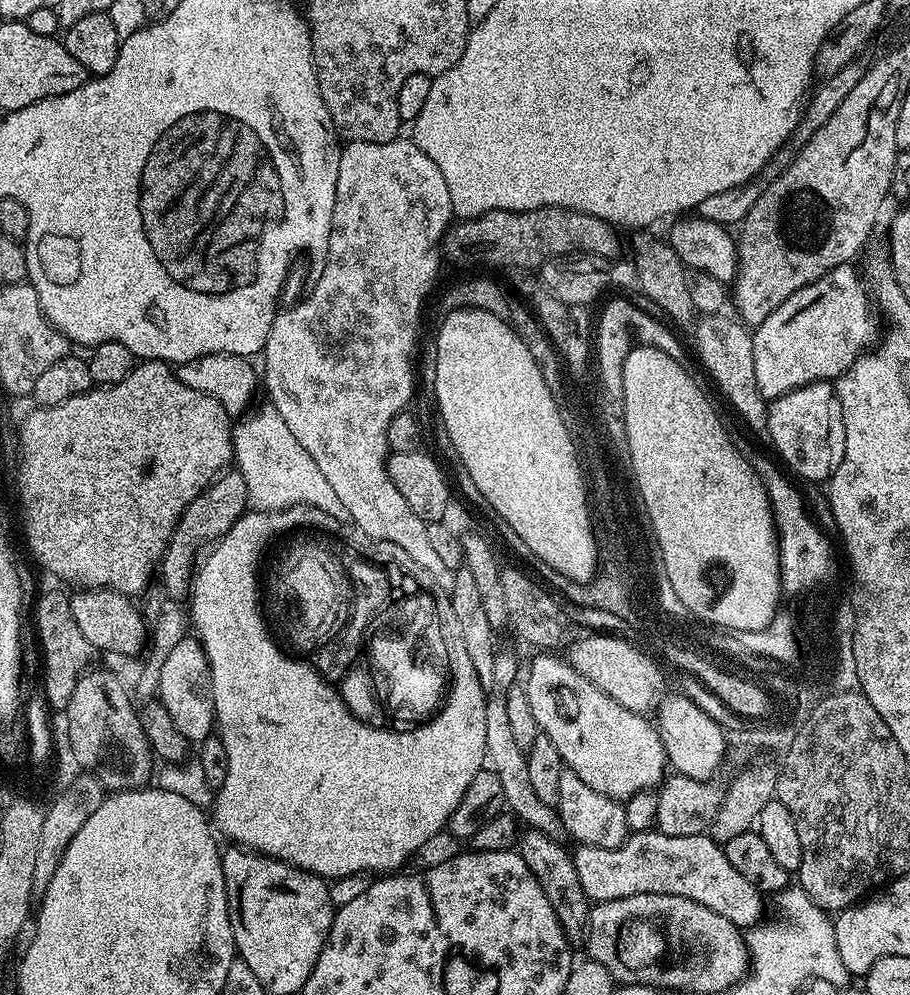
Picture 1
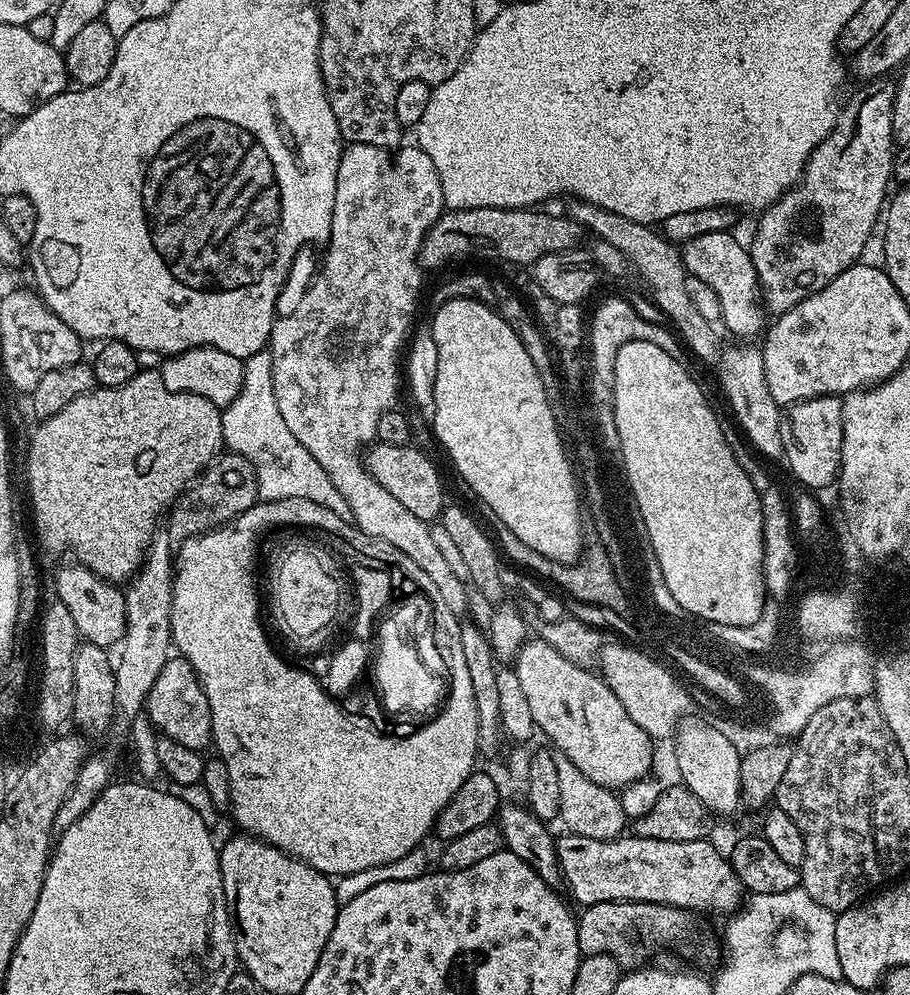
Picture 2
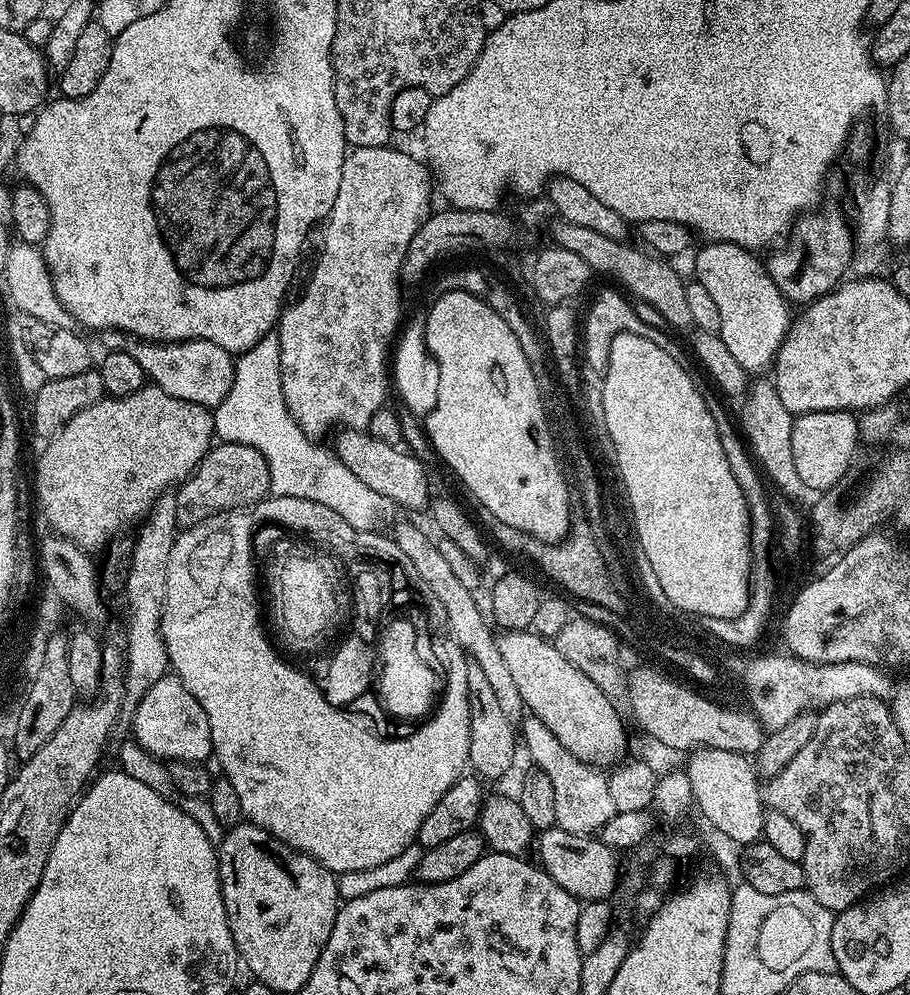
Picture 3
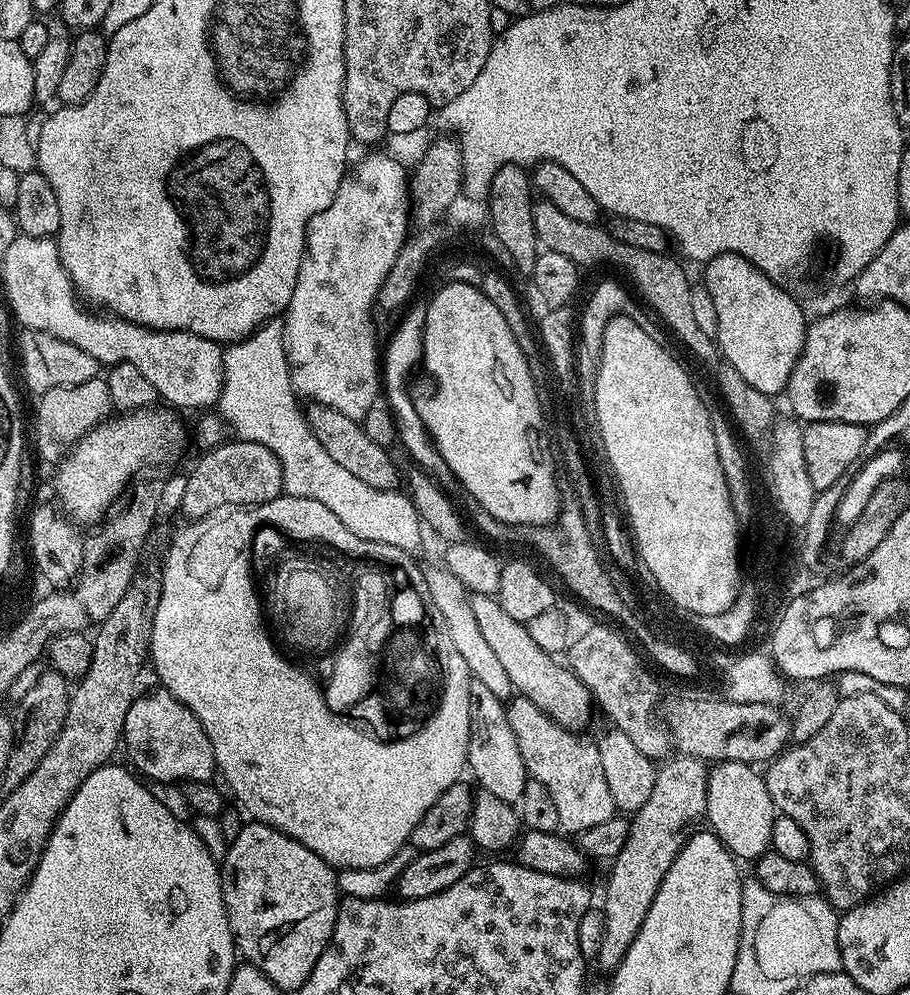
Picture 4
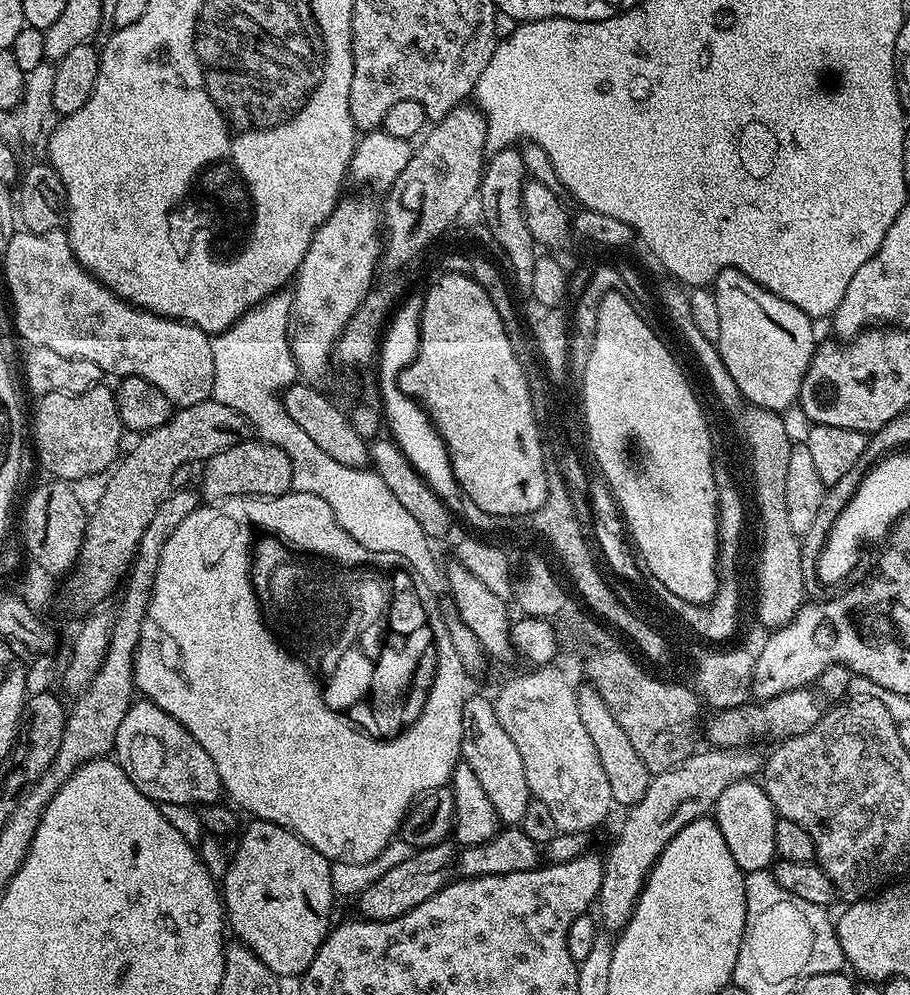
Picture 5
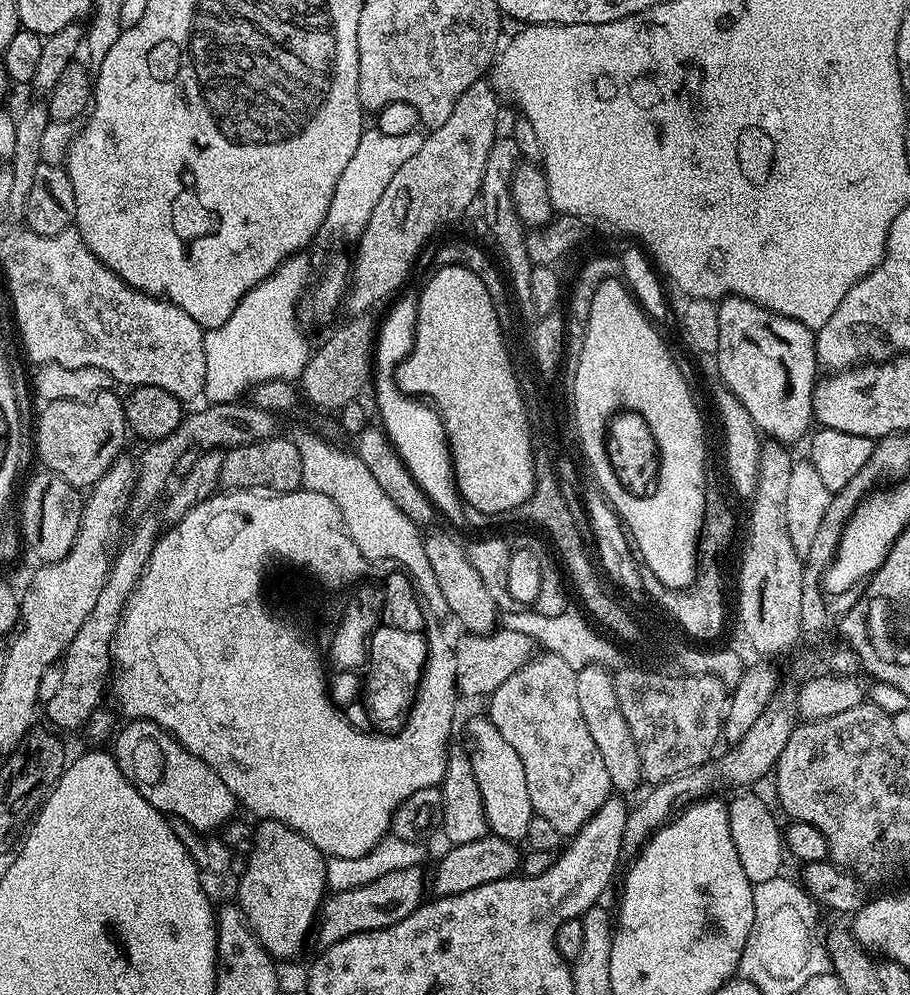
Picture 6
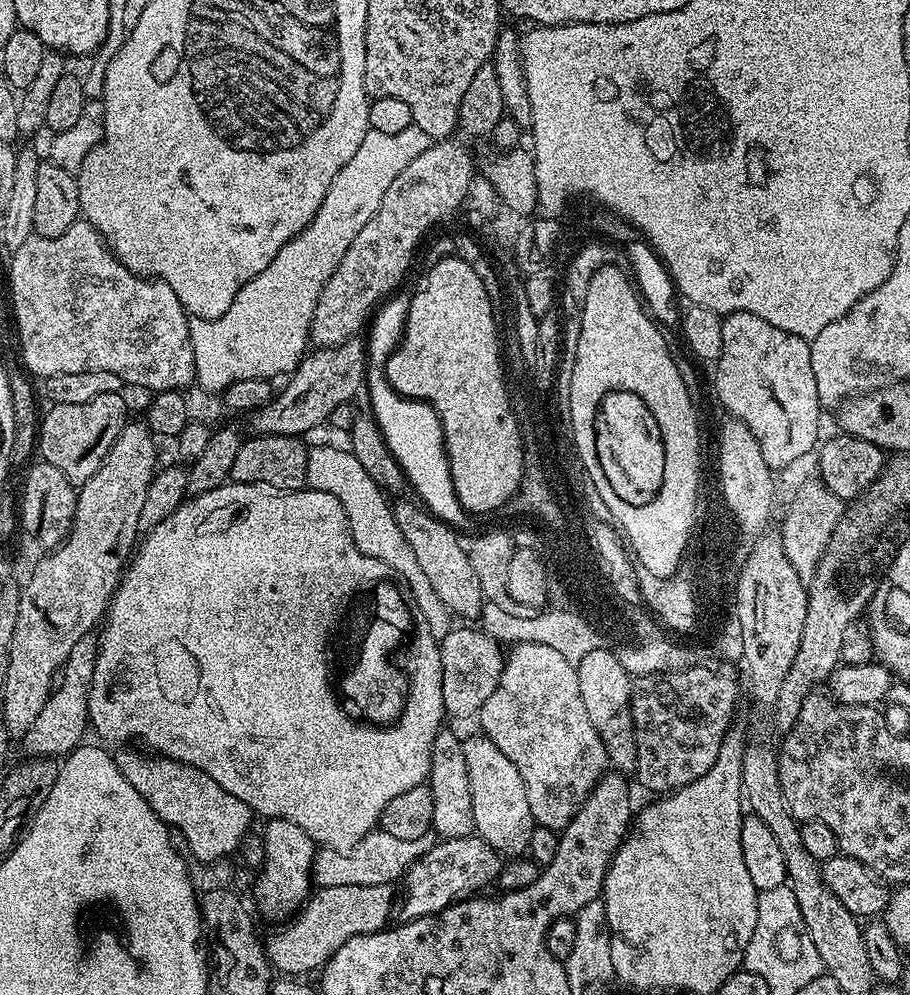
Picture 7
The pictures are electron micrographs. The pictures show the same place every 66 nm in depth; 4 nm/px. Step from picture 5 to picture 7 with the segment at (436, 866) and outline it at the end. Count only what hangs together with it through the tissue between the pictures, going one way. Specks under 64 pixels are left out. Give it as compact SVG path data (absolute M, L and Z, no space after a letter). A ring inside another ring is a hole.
M395 883L378 886L317 887L302 907L283 926L276 926L263 941L269 965L288 978L300 978L303 972L315 973L350 938L374 934L389 927L388 920L398 908L398 888Z

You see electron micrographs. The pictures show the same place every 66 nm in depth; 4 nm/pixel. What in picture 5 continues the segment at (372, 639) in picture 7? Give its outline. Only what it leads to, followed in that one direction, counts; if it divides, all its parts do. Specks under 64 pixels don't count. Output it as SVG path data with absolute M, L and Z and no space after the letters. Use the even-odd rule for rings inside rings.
M428 624L406 635L392 634L388 640L379 647L376 654L374 670L370 688L370 703L374 709L374 718L377 719L378 730L376 734L381 739L392 739L404 730L404 710L402 702L414 678L414 674L424 656L433 647L433 631Z

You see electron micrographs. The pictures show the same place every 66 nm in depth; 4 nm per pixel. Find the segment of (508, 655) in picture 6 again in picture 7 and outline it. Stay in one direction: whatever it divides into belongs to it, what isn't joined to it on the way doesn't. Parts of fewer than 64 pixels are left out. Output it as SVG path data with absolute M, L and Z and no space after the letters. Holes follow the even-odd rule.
M456 626L440 643L440 657L442 658L442 702L445 713L449 717L457 716L464 720L467 716L475 717L480 711L480 707L490 698L497 689L500 681L504 662L506 659L503 647L494 638L486 635L481 629L474 626Z

